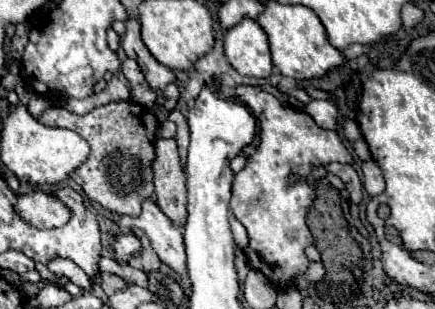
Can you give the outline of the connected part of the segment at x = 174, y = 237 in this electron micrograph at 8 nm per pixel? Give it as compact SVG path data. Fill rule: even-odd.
M145 199L141 209L143 211L141 211L139 219L129 219L127 227L129 229L137 227L137 229L145 231L145 235L149 237L159 259L185 281L185 287L189 291L191 283L187 277L187 259L185 259L185 245L183 245L181 231L173 227L169 217L165 217L165 213L161 213L161 209L157 209L157 203L153 199Z

